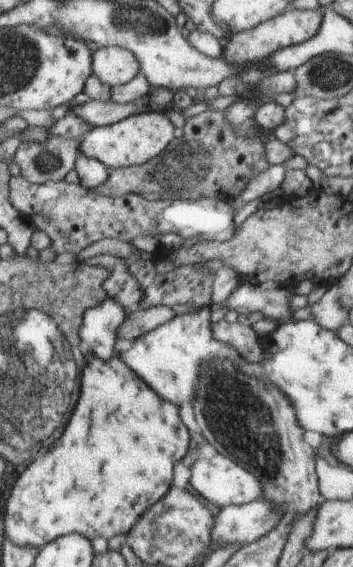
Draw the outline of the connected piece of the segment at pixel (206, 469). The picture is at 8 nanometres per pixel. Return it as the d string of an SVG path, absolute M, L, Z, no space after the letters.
M216 454L206 461L191 457L189 462L191 467L189 479L191 487L194 488L194 491L198 491L206 501L214 503L216 507L239 506L263 497L265 489L260 478L256 477L252 471L244 469L230 456Z

